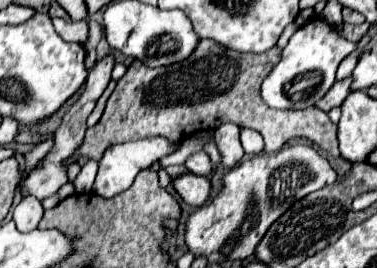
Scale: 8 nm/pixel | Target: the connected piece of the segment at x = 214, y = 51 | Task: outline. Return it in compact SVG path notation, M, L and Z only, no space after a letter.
M201 40L187 60L171 64L171 66L149 68L143 62L135 60L127 68L127 74L117 82L115 92L109 96L101 120L87 130L83 146L75 152L75 156L69 160L69 164L79 158L85 158L85 160L91 158L91 160L99 162L103 158L103 152L109 146L131 142L131 140L143 140L149 136L165 136L171 140L183 140L195 132L213 132L221 120L223 120L223 124L233 122L239 128L253 128L253 130L261 132L261 136L265 138L265 152L269 152L269 154L279 152L287 140L303 136L303 138L313 140L323 152L339 156L337 124L333 124L323 110L311 106L311 108L303 108L303 114L301 114L299 110L275 110L275 108L269 108L267 104L263 104L259 86L261 86L263 78L273 70L273 66L279 62L279 56L281 56L279 46L273 46L271 50L263 52L263 54L251 54L251 52L243 54L243 52L237 52L231 48L223 48L221 44L217 44L213 40Z

